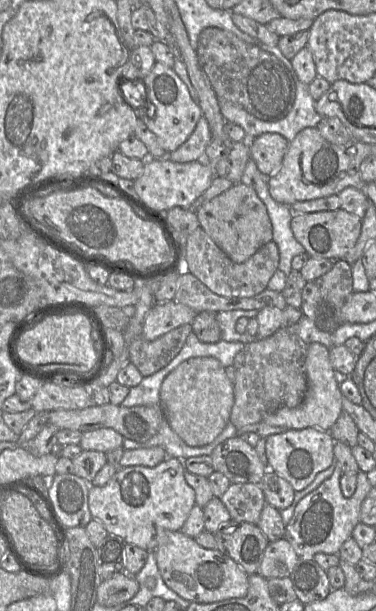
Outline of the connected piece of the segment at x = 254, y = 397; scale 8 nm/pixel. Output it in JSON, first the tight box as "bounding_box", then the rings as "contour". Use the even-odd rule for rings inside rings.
{"bounding_box":[230,327,308,428],"contour":[[[281,327],[273,335],[246,344],[234,359],[234,404],[230,422],[237,428],[259,423],[280,407],[298,407],[306,394],[307,377],[305,361],[308,351],[298,335]]]}

